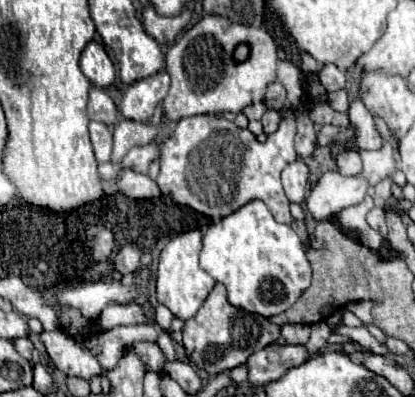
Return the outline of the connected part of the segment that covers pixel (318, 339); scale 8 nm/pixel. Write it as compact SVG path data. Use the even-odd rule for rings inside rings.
M325 321L315 323L310 327L310 338L305 346L309 350L309 352L316 354L327 346L327 340L331 334L331 329L328 327Z

